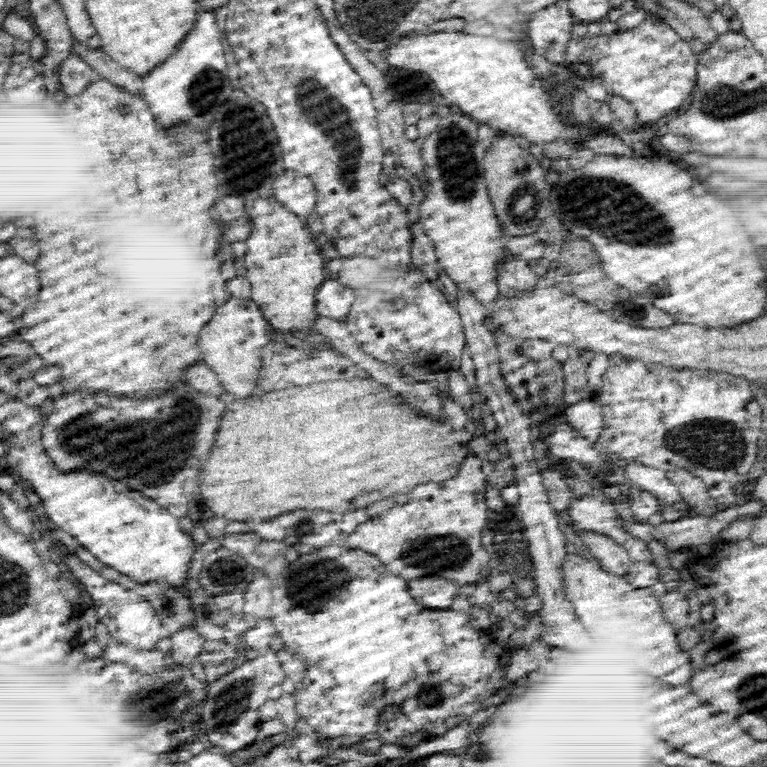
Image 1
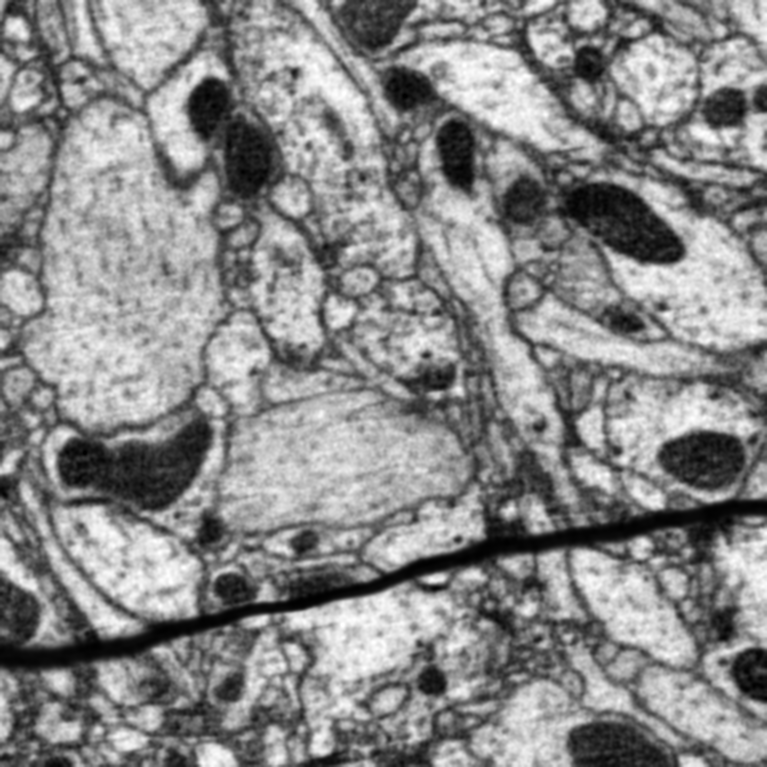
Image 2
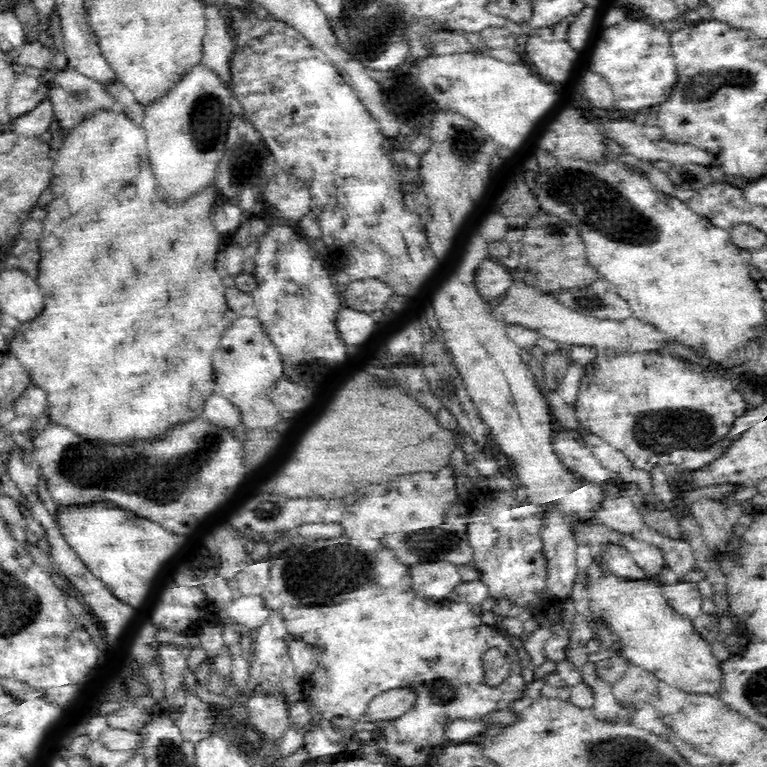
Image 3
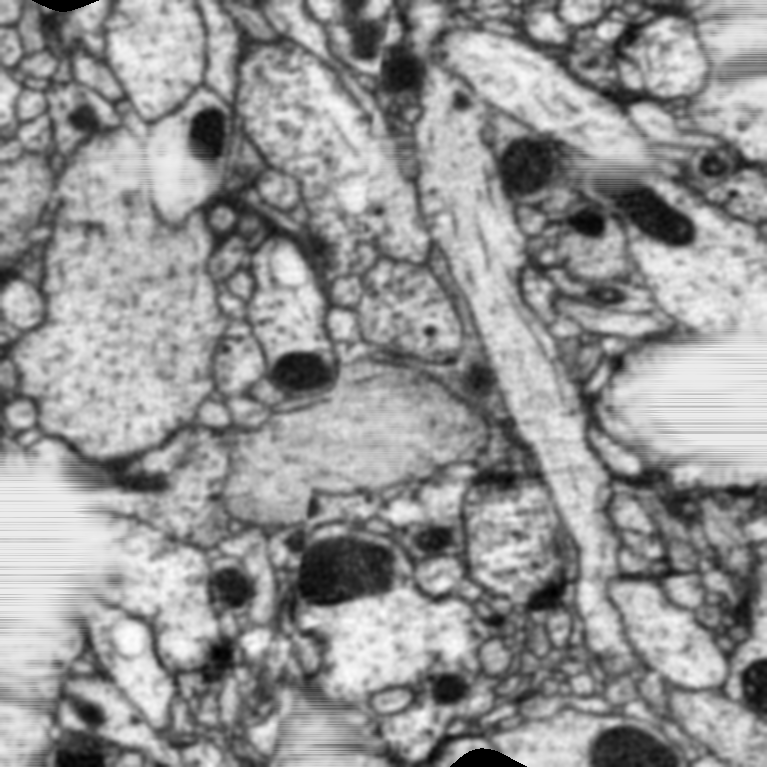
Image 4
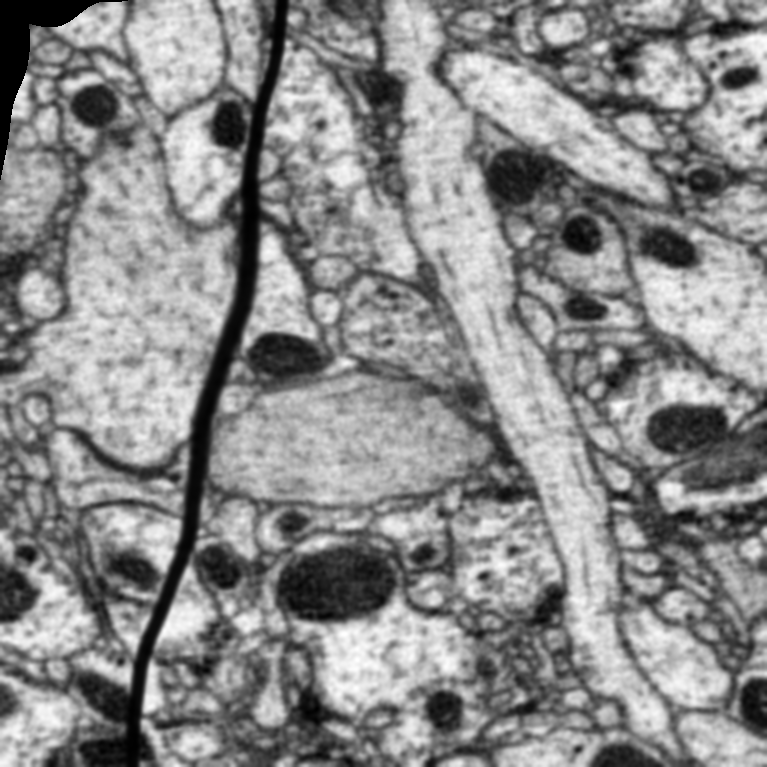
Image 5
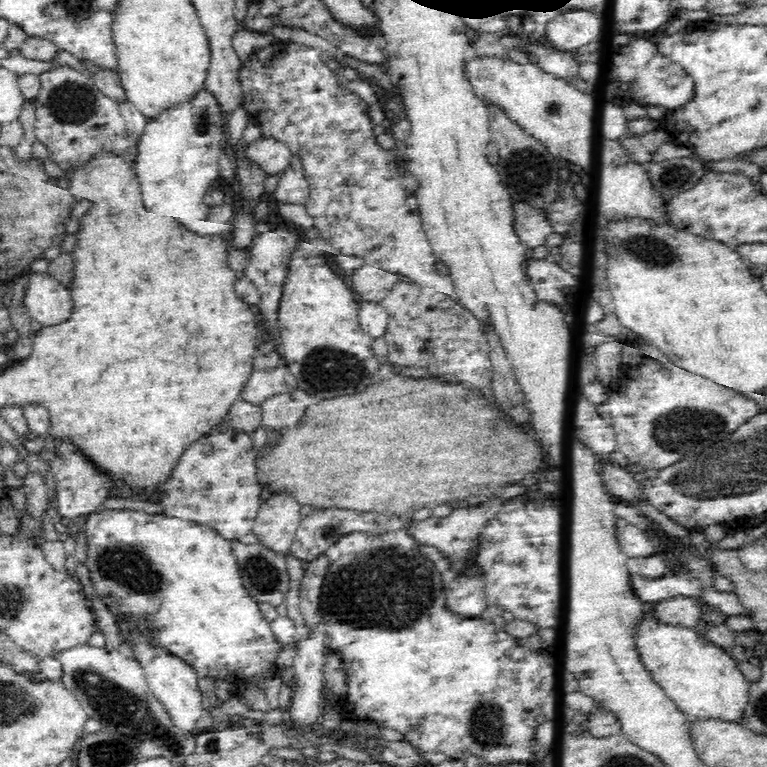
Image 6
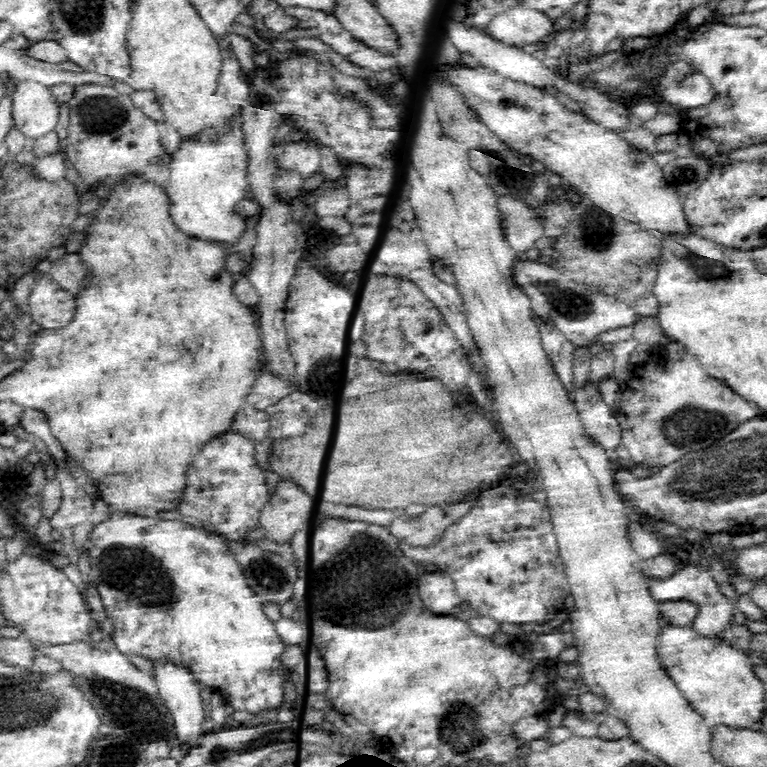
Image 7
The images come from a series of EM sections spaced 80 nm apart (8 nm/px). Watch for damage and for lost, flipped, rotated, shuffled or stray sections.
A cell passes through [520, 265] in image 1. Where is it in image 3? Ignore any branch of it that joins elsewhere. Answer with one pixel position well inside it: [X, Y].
[491, 279]

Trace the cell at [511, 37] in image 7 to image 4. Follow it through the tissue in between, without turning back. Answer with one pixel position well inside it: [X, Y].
[583, 8]

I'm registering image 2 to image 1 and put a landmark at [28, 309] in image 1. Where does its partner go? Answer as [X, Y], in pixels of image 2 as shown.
[30, 319]

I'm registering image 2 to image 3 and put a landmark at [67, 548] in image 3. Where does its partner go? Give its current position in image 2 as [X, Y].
[64, 557]

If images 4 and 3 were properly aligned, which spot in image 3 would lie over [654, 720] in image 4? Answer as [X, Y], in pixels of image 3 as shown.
[658, 729]

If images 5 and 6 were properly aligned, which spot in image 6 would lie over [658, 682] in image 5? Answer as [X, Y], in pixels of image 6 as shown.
[662, 686]

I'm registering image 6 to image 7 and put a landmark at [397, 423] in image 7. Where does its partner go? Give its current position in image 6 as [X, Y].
[425, 426]

